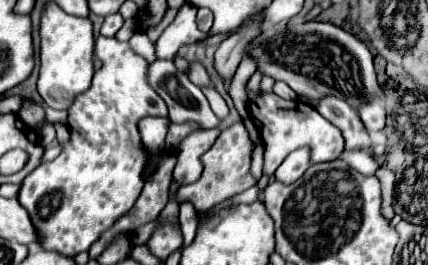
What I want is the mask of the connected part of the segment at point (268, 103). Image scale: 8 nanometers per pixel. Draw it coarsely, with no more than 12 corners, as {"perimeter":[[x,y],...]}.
{"perimeter":[[248,93],[264,143],[264,169],[308,147],[334,161],[344,137],[314,107],[276,93]]}

